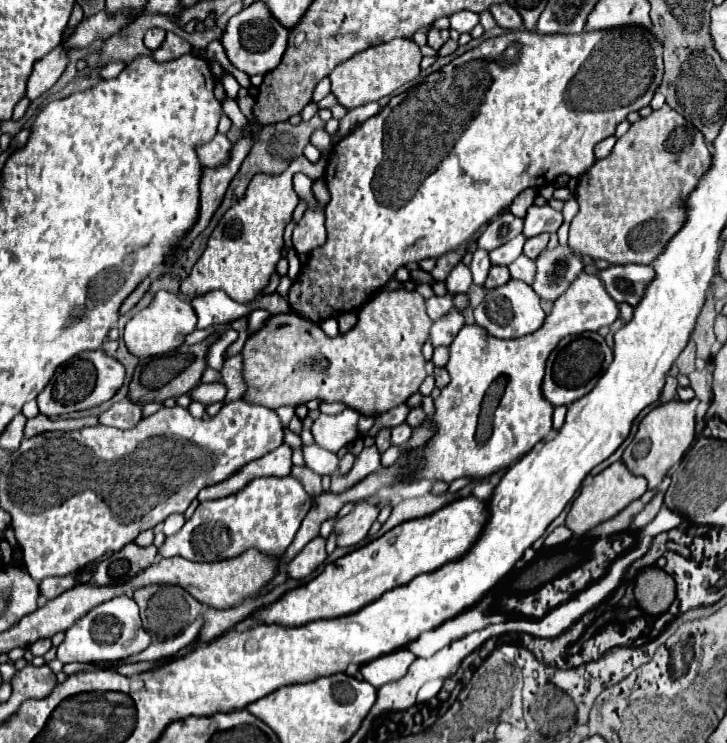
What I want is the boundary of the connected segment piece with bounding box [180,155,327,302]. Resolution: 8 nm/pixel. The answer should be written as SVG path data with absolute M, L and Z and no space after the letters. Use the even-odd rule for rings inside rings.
M302 155L288 166L288 170L284 170L284 174L256 174L248 184L244 198L222 216L210 234L206 250L192 266L190 274L182 280L180 292L186 298L194 298L218 288L236 302L252 302L274 274L276 262L280 260L280 250L284 246L284 228L298 204L298 196L292 190L292 176L298 172L307 172L312 180L317 180L323 177L326 165L322 157L312 164Z

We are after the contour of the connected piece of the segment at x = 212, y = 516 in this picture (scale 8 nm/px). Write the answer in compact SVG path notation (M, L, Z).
M294 476L256 478L234 496L202 502L180 532L164 540L164 544L158 548L158 556L182 556L192 562L218 562L234 558L248 548L258 548L260 552L278 556L294 540L310 506L312 498L304 492L300 480Z

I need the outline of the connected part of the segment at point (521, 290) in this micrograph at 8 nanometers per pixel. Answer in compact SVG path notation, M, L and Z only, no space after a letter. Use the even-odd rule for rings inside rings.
M510 280L508 284L500 288L486 290L484 300L474 308L474 320L490 336L512 340L512 338L522 338L538 330L544 324L544 312L540 308L540 298L536 298L536 292L528 284L520 280Z

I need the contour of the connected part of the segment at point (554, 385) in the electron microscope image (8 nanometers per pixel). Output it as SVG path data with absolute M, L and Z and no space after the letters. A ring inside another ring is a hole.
M584 332L570 340L562 340L556 354L552 352L548 358L548 366L544 372L544 386L542 386L544 398L548 398L552 406L562 406L562 404L568 406L576 402L596 386L598 378L604 372L606 362L612 362L612 350L598 332Z

